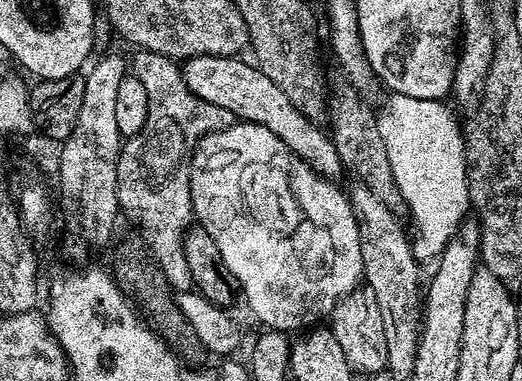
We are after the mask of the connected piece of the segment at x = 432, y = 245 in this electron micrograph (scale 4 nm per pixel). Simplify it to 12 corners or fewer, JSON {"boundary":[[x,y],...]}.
{"boundary":[[388,95],[385,154],[434,261],[469,210],[467,154],[443,100]]}

